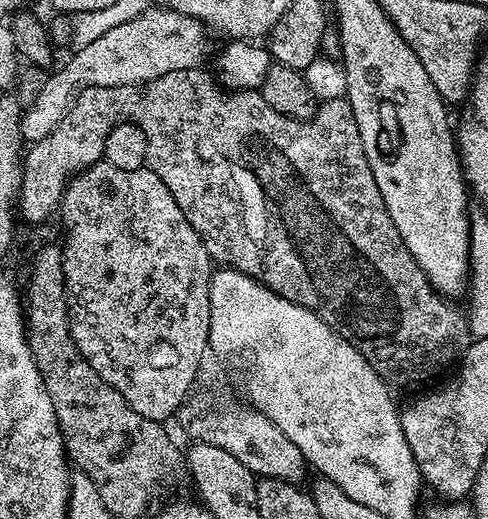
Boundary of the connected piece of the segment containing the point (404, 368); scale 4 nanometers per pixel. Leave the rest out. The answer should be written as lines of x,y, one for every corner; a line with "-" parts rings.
199,66
196,68
189,68
188,70
172,70
172,74
164,74
164,78
159,80
153,80
147,84
132,84
126,86
96,86
95,88
83,88
74,100
70,103
70,108
64,114
64,118
60,122
60,126
56,126
56,130
52,130
52,134
48,134
48,138
40,138
39,140
33,141
25,149
22,158
22,189
18,194
17,207
20,209
20,216
27,220
30,224
42,224
50,215
59,211
62,203
62,195
66,192
66,186
68,181
77,176
79,172
84,171
85,168
90,168
91,165
99,163
102,160
102,151
104,150
104,138
108,138
108,130
112,130
112,126
117,124
135,124
140,126
140,130
144,134
144,138
148,142
148,150
146,151
146,164
154,171
156,178
160,178
160,182
164,182
164,186
168,186
168,194
172,194
172,198
176,198
176,206
180,206
180,210
184,210
184,218
188,218
188,222
192,225
196,231
202,235
202,242
206,245
208,254
210,255
211,261
215,265
225,266
227,268
235,268
237,272
243,272
248,274
253,280
258,280
264,286
268,286
276,294
280,294
284,298
288,298
288,302
296,302
300,306
304,306
308,310
312,310
328,325
332,330
336,330
336,334
340,334
340,338
344,338
352,346
356,346
356,350
360,350
360,354
364,354
364,358
368,362
368,366
372,366
372,370
376,370
376,374
379,374
382,381
384,381
389,387
404,388
412,384
418,384
434,377
437,372
442,372
450,363
461,361
462,355
465,354
466,349
470,347
472,343
472,333
470,331
470,321
465,315
462,316
453,308
451,301
438,293
435,288
428,282
428,278
424,274
424,270
420,270
420,266
416,266
416,258
412,258
412,254
408,254
408,246
404,246
404,238
400,238
400,234
396,234
396,226
392,226
392,218
388,218
388,210
384,206
384,198
380,198
380,190
376,186
376,178
372,178
372,166
368,166
368,158
364,154
364,142
360,142
360,126
356,126
356,114
352,114
352,106
349,100
345,98
336,100
324,100
321,101
315,107
312,115
309,118
295,118
292,116
285,116
280,114
276,110
272,110
272,106
268,106
268,102
264,102
261,91
258,90
225,90
221,92
218,89
218,84
205,72
205,67

